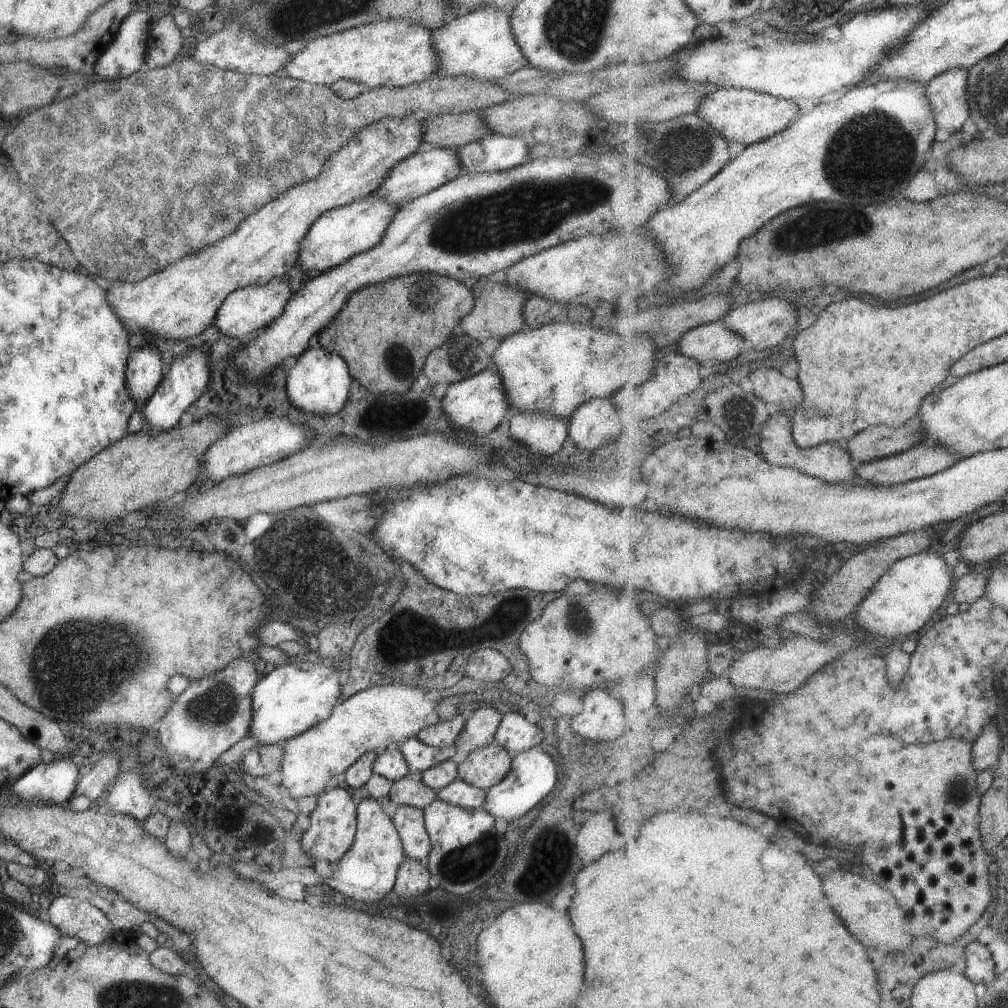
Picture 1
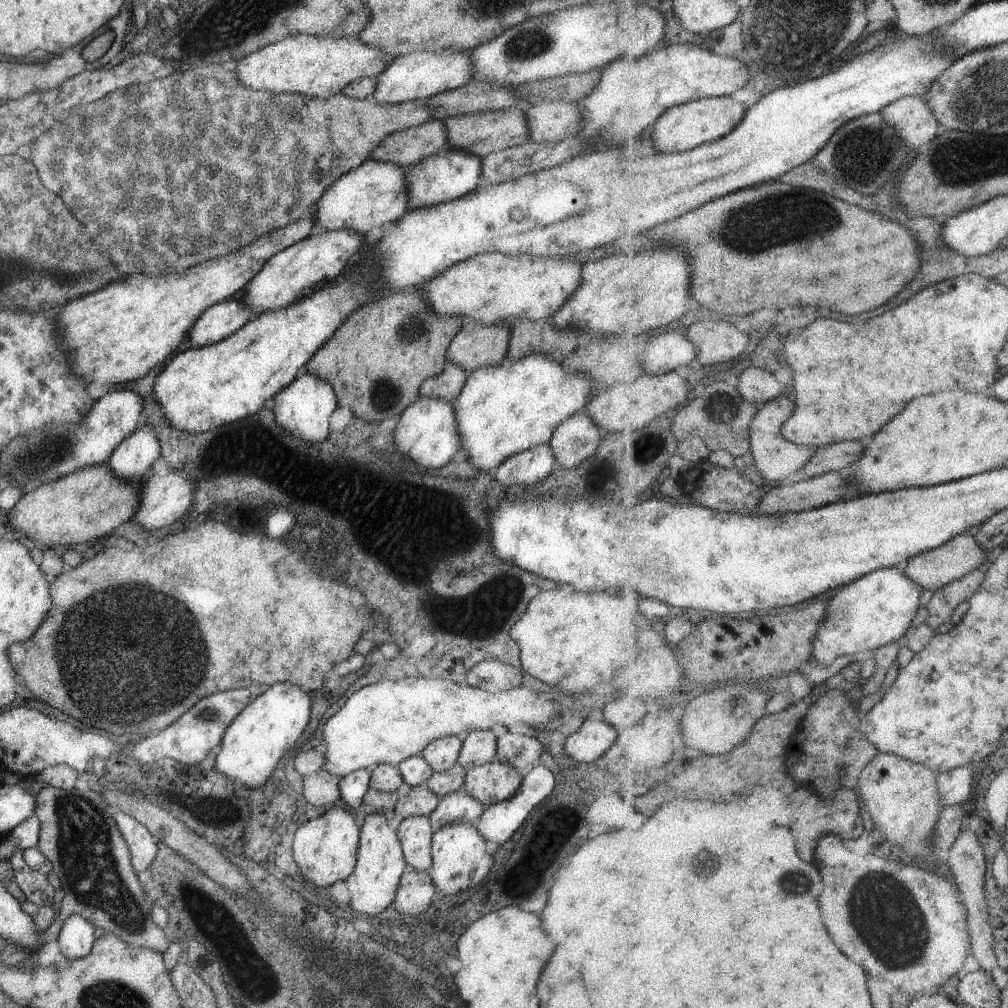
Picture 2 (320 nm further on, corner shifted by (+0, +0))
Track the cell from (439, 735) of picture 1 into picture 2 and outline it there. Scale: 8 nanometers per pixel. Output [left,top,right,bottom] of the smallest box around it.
[420,735,462,772]

